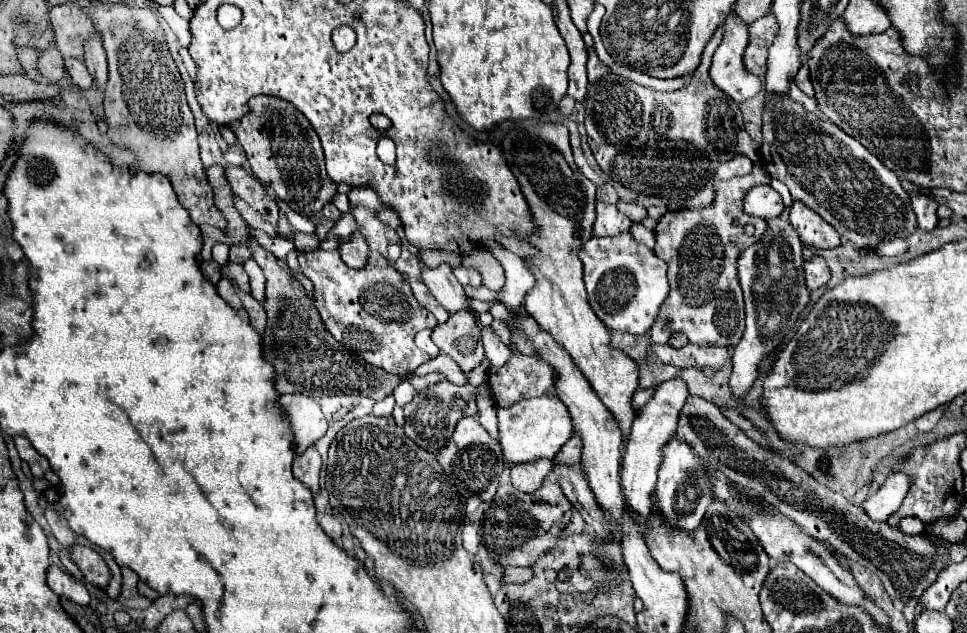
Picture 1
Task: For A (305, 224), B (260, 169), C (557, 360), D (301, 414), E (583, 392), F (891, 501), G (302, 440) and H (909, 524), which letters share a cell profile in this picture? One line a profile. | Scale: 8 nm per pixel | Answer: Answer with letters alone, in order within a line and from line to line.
A
B
C E
D G
F
H

